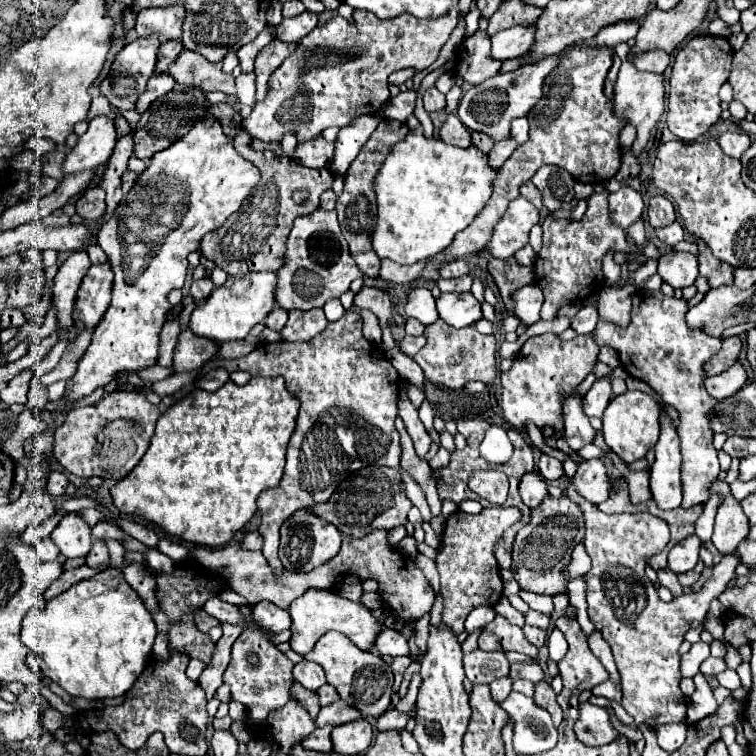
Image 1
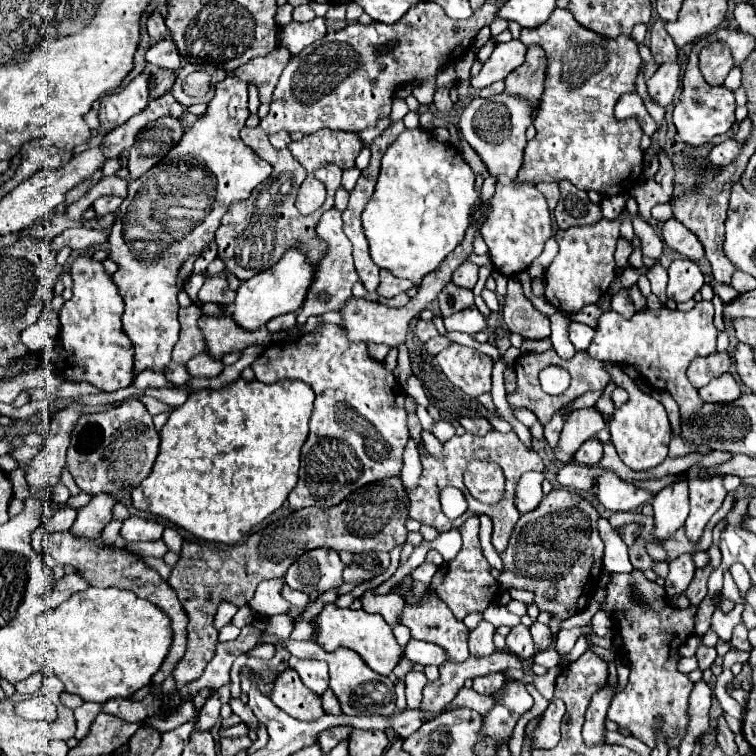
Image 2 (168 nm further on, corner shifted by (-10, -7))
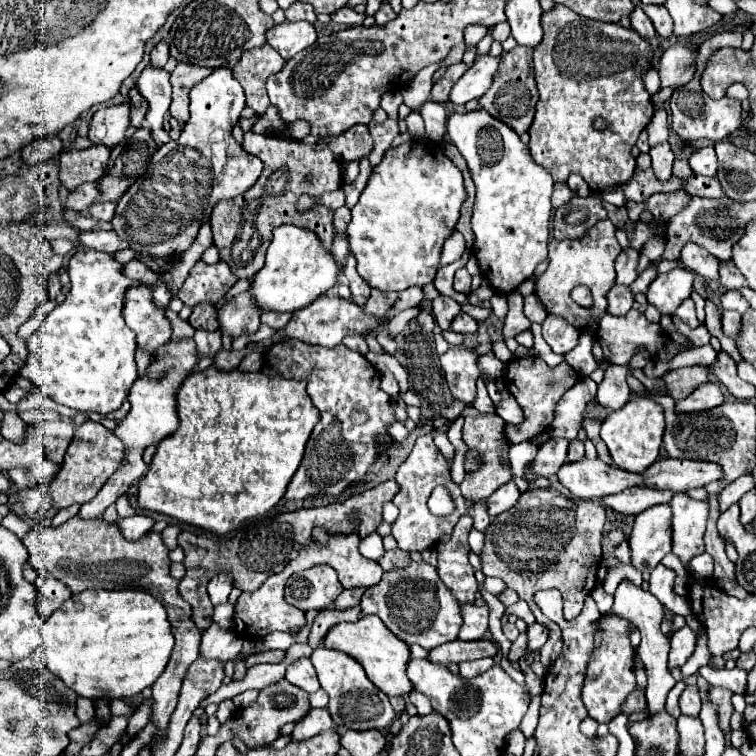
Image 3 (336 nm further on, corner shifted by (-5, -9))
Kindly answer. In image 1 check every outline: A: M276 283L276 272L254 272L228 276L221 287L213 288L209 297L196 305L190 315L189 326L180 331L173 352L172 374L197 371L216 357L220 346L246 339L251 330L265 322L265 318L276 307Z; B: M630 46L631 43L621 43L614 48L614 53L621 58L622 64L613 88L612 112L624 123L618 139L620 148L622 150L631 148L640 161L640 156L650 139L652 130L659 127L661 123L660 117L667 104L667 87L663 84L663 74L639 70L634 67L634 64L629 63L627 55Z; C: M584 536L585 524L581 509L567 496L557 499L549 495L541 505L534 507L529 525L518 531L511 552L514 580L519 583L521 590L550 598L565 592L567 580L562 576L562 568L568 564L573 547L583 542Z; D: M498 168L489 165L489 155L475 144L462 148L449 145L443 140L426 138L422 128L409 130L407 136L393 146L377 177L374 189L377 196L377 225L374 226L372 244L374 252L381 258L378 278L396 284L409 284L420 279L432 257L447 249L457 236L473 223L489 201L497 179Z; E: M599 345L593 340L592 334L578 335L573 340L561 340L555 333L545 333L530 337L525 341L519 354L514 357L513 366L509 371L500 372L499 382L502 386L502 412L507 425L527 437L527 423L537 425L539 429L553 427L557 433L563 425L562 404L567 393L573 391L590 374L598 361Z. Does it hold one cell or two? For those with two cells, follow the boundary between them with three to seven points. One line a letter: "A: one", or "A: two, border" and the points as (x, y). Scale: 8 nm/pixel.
A: two, border (189, 326), (195, 334), (212, 340), (219, 346)
B: two, border (624, 124), (630, 124), (635, 130), (635, 137), (630, 147)
C: one
D: two, border (381, 259), (385, 257), (402, 264), (429, 259)
E: one

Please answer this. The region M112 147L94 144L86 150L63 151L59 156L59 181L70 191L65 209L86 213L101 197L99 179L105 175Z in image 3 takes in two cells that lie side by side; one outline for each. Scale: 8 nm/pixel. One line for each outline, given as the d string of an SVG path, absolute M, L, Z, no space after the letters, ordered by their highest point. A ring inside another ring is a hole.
M94 144L86 150L63 151L59 156L59 181L67 190L75 190L86 182L96 182L105 175L112 147Z
M99 181L86 182L77 189L71 190L68 199L66 199L65 209L75 212L86 213L90 209L91 204L94 204L101 197L102 191Z

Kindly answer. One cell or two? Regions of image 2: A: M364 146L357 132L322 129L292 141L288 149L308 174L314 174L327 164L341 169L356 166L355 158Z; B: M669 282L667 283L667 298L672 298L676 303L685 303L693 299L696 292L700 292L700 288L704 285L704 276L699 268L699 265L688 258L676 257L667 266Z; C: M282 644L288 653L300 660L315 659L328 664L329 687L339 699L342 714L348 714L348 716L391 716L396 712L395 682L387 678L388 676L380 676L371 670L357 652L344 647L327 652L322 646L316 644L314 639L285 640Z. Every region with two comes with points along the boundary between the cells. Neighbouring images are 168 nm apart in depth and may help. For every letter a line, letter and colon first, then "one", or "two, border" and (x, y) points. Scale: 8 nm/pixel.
A: one
B: one
C: one

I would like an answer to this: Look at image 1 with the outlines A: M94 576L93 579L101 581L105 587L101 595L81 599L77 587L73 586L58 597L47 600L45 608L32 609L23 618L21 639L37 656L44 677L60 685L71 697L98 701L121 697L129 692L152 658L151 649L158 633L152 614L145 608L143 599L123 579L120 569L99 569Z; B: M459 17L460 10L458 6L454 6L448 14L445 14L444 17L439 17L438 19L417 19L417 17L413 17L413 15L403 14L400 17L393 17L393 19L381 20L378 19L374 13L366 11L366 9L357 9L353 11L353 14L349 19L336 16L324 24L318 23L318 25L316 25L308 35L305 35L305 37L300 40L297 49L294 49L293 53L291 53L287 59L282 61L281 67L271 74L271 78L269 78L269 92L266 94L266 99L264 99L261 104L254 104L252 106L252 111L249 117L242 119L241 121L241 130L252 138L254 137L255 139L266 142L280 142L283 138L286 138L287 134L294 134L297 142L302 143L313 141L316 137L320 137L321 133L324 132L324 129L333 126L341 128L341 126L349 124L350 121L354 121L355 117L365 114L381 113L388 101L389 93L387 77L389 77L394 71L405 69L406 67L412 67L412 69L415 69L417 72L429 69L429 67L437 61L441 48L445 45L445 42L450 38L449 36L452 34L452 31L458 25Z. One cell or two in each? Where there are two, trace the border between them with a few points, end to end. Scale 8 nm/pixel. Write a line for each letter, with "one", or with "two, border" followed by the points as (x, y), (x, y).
A: one
B: one

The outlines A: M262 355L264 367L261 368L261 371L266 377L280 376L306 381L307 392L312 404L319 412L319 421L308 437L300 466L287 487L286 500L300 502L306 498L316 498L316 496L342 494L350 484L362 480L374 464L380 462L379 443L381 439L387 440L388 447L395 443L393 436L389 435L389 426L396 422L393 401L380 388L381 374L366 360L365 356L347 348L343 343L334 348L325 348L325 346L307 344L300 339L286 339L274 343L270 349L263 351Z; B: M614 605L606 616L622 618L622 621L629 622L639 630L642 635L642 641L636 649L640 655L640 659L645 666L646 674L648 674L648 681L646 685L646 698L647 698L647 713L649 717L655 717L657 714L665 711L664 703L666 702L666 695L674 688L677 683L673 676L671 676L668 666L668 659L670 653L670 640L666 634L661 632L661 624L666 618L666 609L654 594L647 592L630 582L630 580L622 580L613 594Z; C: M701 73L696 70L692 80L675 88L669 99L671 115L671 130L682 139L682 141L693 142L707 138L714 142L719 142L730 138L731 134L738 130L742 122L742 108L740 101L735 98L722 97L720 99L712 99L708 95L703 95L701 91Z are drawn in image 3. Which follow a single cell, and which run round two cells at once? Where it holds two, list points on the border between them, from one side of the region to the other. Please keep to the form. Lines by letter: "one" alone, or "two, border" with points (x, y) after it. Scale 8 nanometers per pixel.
A: one
B: one
C: one

